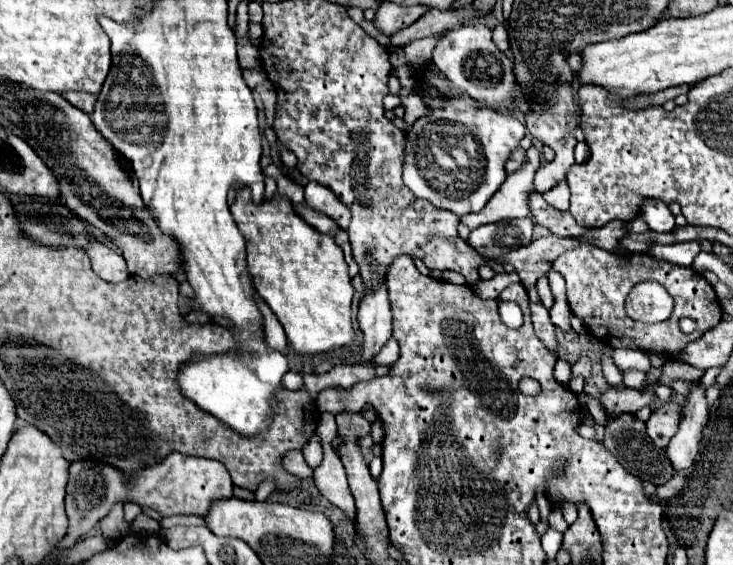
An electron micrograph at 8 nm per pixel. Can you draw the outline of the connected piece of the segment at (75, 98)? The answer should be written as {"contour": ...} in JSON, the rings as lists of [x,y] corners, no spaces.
{"contour":[[[62,93],[62,97],[64,97],[68,103],[72,103],[74,107],[78,107],[78,109],[82,109],[84,113],[92,115],[96,95],[90,95],[90,93]]]}

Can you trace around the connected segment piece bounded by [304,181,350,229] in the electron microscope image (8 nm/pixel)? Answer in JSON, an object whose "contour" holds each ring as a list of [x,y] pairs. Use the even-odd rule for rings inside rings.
{"contour":[[[308,183],[304,187],[306,193],[306,203],[316,209],[326,213],[328,217],[332,217],[342,229],[348,229],[348,221],[350,221],[350,209],[346,209],[346,205],[334,195],[332,189],[328,189],[326,185],[320,183]]]}

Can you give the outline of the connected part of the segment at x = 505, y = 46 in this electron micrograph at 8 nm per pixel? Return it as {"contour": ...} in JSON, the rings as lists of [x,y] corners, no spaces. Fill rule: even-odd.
{"contour":[[[498,25],[498,27],[492,31],[492,37],[494,37],[496,47],[498,47],[502,53],[510,49],[510,43],[508,43],[508,31],[506,31],[504,25]]]}

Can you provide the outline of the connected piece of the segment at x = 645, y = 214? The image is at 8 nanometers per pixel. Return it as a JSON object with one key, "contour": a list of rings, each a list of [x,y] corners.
{"contour":[[[646,199],[646,203],[642,205],[642,219],[656,233],[670,233],[676,229],[672,211],[668,209],[666,203],[662,203],[658,199]]]}

